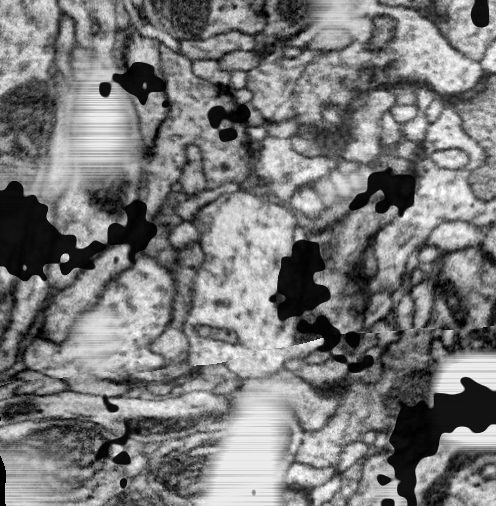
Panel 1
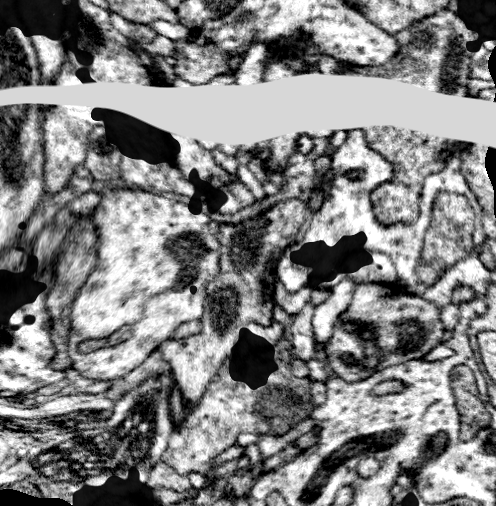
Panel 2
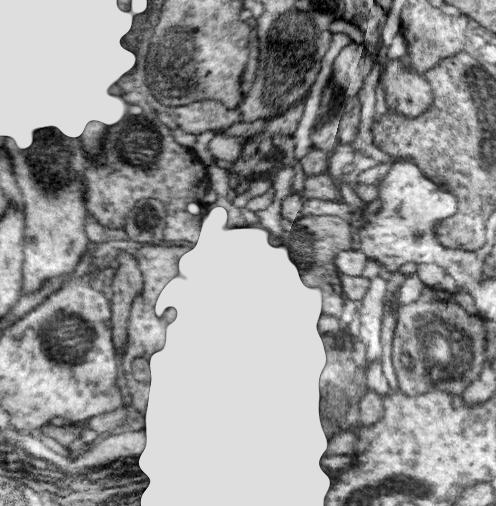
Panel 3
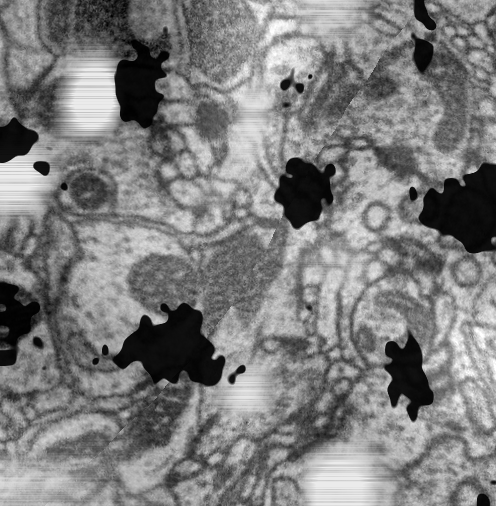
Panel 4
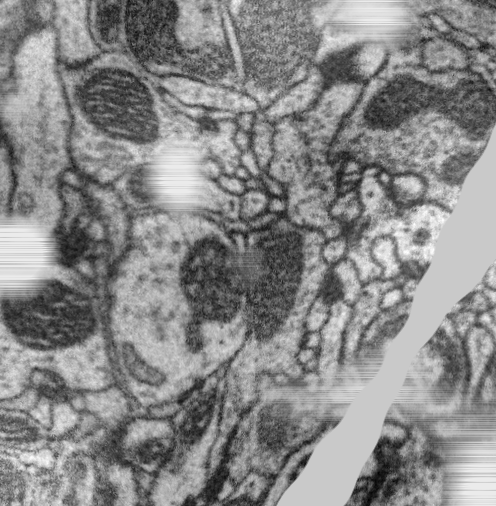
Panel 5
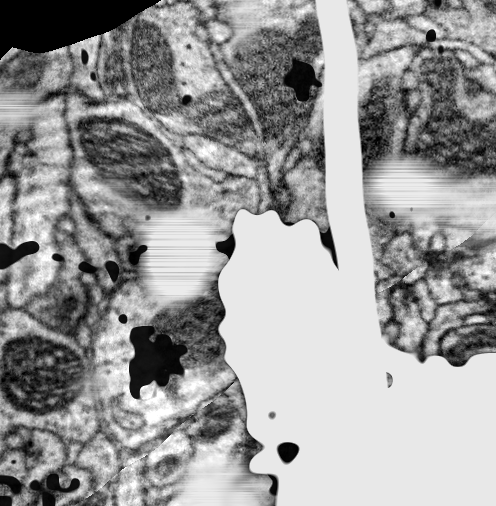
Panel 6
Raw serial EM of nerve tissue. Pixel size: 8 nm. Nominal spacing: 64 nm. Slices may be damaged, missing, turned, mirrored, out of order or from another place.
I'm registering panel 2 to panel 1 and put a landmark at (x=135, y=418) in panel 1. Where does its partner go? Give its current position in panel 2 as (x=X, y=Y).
(x=10, y=420)

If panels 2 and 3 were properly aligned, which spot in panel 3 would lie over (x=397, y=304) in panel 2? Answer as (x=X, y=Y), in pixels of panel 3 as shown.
(x=453, y=312)

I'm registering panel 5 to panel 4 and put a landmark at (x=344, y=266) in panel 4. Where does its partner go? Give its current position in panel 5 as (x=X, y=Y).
(x=352, y=302)

